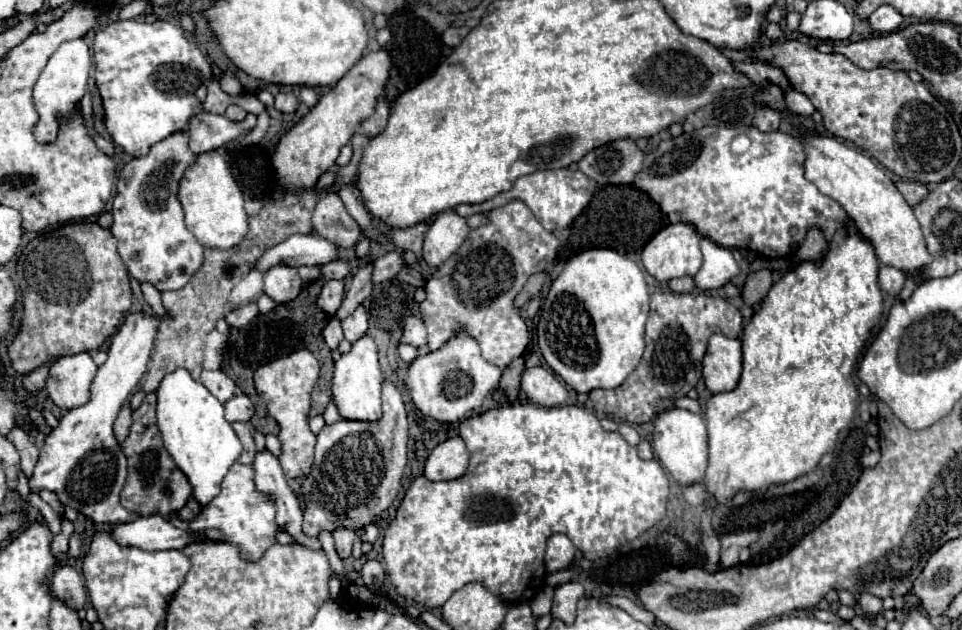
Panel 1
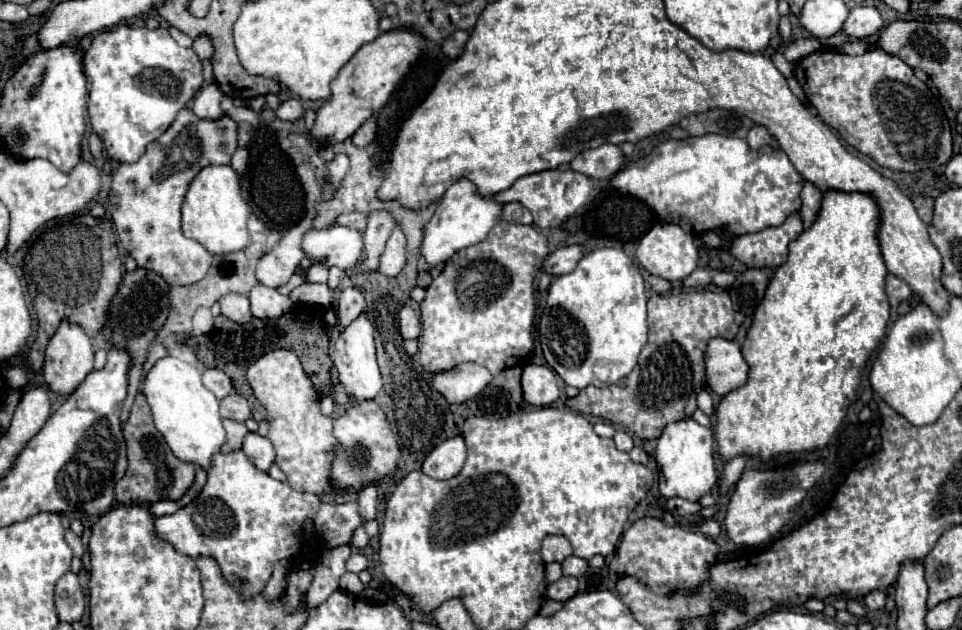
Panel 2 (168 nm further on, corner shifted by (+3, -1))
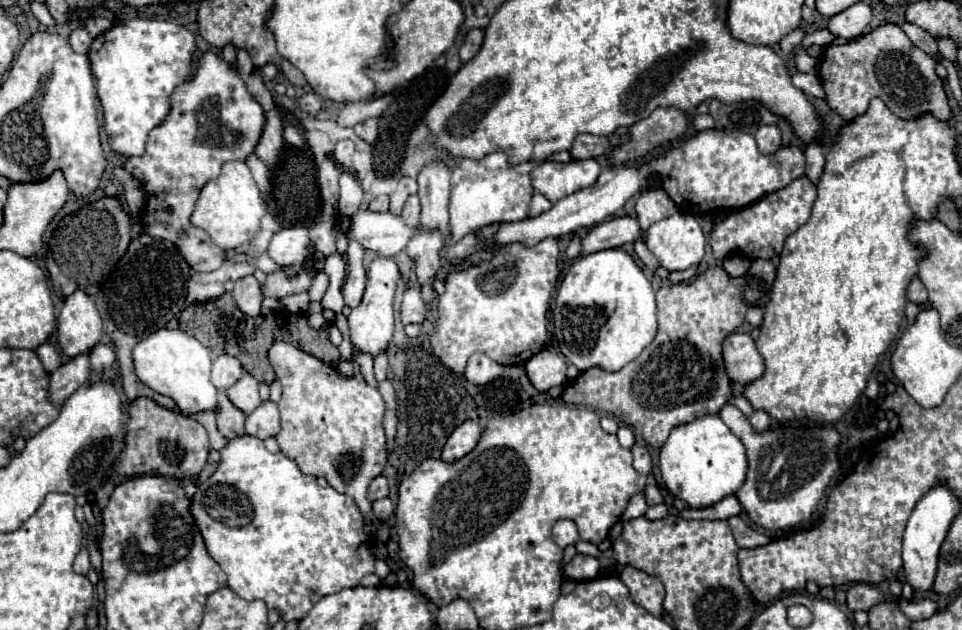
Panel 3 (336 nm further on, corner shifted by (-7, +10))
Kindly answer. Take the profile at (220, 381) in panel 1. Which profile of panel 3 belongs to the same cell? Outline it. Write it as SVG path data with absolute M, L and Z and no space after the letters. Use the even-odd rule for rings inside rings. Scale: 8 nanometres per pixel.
M221 355L213 361L213 373L211 381L215 383L217 389L229 389L233 383L237 383L243 377L243 367L241 363L231 357L231 355Z

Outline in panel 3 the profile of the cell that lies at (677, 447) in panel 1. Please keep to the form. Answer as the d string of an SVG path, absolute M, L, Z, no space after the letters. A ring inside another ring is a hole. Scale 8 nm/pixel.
M703 415L671 431L661 447L661 475L667 489L687 501L693 509L709 507L725 495L733 495L745 481L747 457L743 443L729 431L717 415Z

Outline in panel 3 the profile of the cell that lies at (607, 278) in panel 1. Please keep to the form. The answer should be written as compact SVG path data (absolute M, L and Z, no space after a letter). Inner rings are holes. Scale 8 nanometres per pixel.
M603 249L569 267L557 291L553 325L561 353L579 371L591 367L619 371L635 361L657 333L655 291L627 251Z

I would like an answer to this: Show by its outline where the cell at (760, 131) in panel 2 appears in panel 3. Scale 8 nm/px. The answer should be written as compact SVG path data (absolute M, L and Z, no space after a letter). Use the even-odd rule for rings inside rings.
M763 125L755 133L755 141L759 145L759 151L775 153L781 147L781 131L777 125Z

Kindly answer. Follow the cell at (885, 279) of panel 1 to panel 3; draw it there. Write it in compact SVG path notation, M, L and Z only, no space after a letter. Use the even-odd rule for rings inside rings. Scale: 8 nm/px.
M913 277L913 281L909 283L909 287L907 287L907 299L913 301L913 303L919 303L919 305L927 301L927 289L921 283L919 277Z

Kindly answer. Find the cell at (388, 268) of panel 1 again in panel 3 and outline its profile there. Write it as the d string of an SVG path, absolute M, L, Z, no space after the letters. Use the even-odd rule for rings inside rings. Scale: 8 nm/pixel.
M411 195L411 197L407 199L407 203L405 203L405 207L403 207L403 213L401 213L405 225L417 227L417 223L419 223L419 211L421 211L421 207L419 207L419 197L417 197L417 195Z

